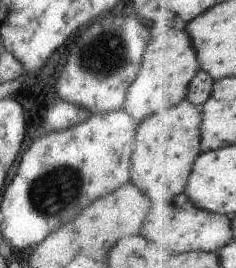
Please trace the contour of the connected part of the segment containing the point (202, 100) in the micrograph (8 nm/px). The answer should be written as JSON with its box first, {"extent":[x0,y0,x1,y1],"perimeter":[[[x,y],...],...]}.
{"extent":[123,26,216,122],"perimeter":[[[184,26],[154,30],[152,39],[143,54],[139,73],[126,93],[123,108],[138,122],[156,111],[172,110],[187,99],[203,109],[207,101],[213,97],[215,84],[216,79],[213,74],[202,69],[200,56]]]}

